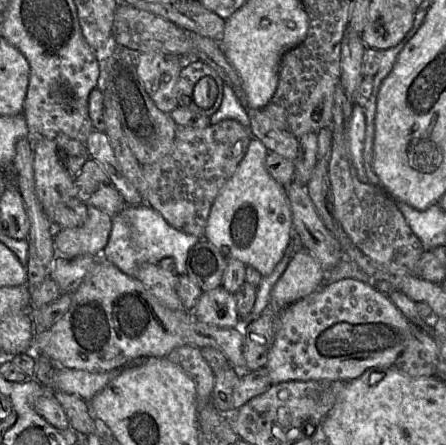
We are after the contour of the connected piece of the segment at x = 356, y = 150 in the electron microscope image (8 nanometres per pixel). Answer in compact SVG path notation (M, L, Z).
M354 103L348 136L349 151L358 179L362 183L369 183L363 161L365 127L364 108L357 103Z

